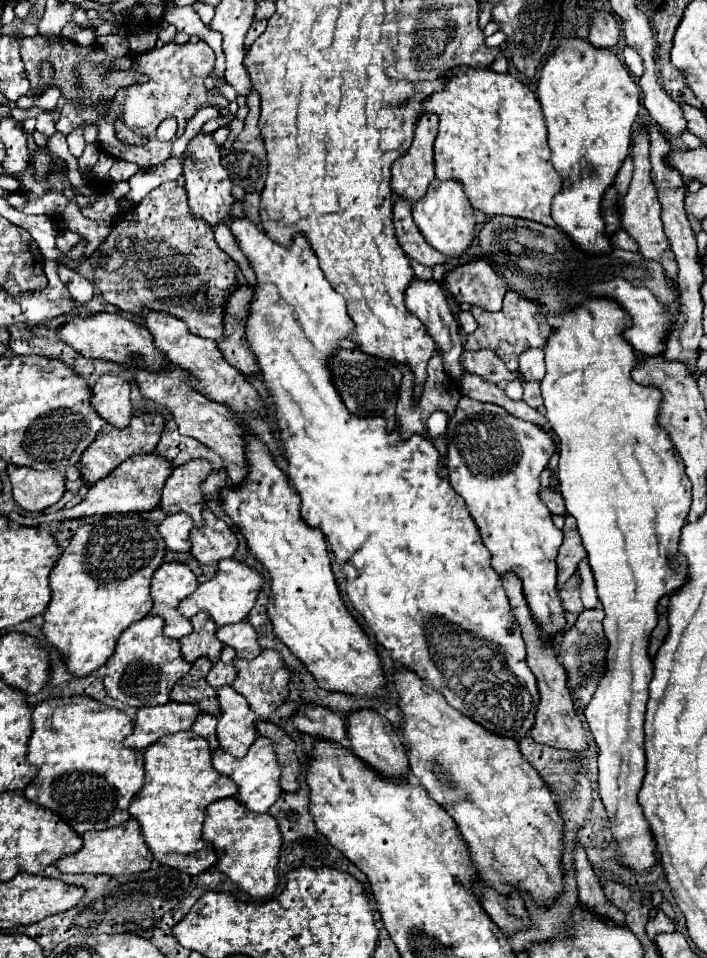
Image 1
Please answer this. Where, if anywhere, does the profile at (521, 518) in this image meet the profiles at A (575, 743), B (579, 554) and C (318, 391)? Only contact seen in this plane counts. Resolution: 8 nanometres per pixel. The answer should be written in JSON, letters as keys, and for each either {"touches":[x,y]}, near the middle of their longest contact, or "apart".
{"A":{"touches":[528,607]},"B":{"touches":[556,557]},"C":{"touches":[476,527]}}

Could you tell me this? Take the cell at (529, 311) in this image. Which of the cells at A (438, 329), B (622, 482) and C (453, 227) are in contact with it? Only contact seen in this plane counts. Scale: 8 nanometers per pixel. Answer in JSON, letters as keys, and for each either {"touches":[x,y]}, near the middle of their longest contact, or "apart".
{"A":{"touches":[462,343]},"B":{"touches":[548,335]},"C":"apart"}

